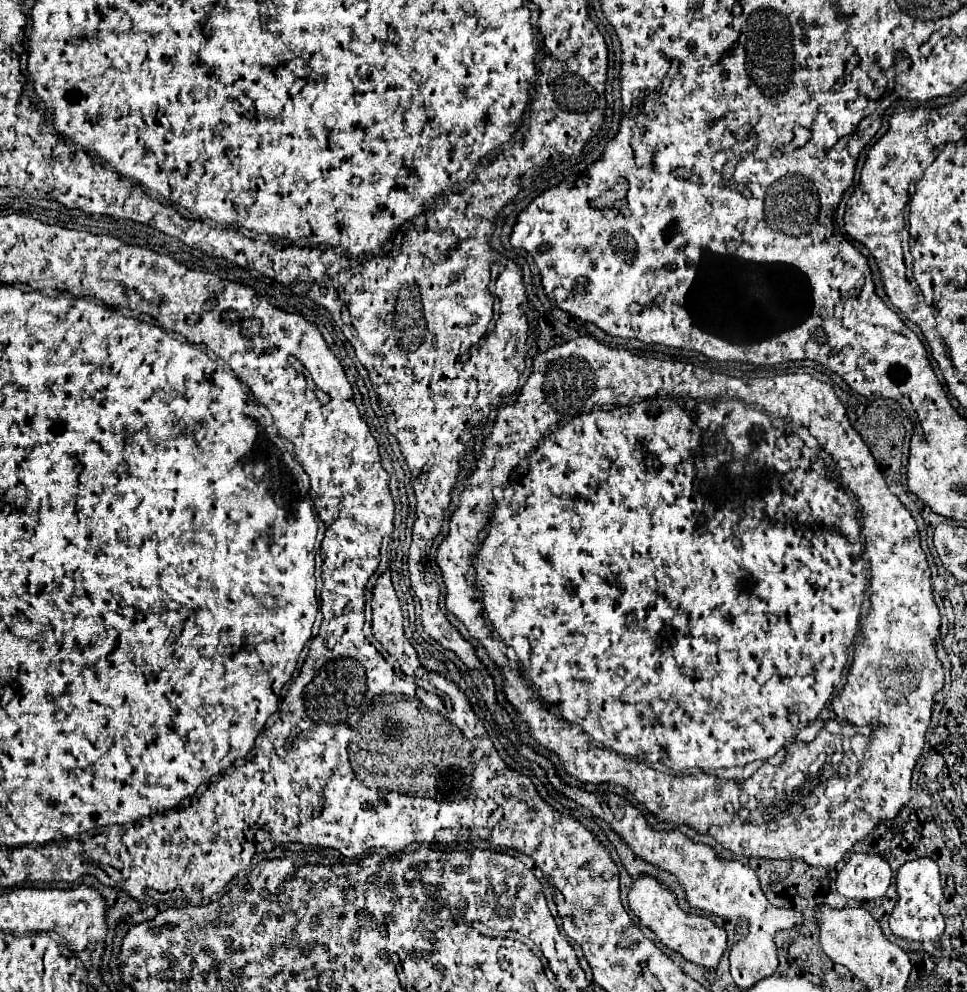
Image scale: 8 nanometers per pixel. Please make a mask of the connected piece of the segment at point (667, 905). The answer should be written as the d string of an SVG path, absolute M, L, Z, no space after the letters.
M639 875L633 881L627 899L629 899L633 913L641 919L641 923L647 925L649 929L653 929L657 939L661 939L669 949L681 953L687 961L693 961L701 967L717 967L719 965L719 959L723 957L723 953L727 949L725 929L707 917L697 917L697 915L685 913L677 903L677 895L671 889L667 889L661 881L657 881L651 875Z

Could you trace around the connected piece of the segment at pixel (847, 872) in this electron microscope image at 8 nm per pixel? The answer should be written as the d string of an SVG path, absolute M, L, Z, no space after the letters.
M853 853L837 877L837 891L847 899L873 901L885 895L891 883L891 867L879 855Z

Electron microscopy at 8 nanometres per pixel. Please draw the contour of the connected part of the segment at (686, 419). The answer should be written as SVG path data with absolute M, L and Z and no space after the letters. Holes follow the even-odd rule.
M579 337L579 339L573 339L573 341L567 341L567 343L563 343L563 345L557 345L557 347L553 347L553 349L549 349L549 351L545 351L545 353L539 353L539 355L537 355L537 357L535 357L535 359L533 359L533 373L531 373L531 377L529 377L529 379L527 379L527 383L525 383L525 385L523 385L523 389L521 389L521 395L519 395L519 401L517 401L517 403L513 403L513 405L505 405L505 407L503 407L503 409L499 409L499 413L497 413L497 421L495 421L495 427L493 427L493 431L491 431L491 437L489 437L489 439L485 439L485 447L483 447L483 455L481 455L481 457L479 457L479 461L477 461L477 469L475 469L475 473L473 473L473 475L471 475L471 477L469 477L469 481L467 481L467 485L465 485L465 489L463 489L463 493L461 493L461 497L459 497L459 495L460 495L460 493L461 493L461 489L460 489L460 488L459 488L459 487L454 487L454 488L453 488L453 491L452 491L452 492L451 492L451 503L450 503L450 506L449 506L449 507L448 507L448 508L447 508L447 511L445 511L445 514L452 514L452 513L453 513L453 512L454 512L454 510L455 510L455 509L456 509L456 506L457 506L457 505L458 505L458 503L459 503L459 507L457 507L457 511L455 511L455 513L453 513L453 515L451 515L451 516L450 516L450 515L446 515L446 516L445 516L445 517L444 517L444 519L443 519L443 523L442 523L442 530L441 530L441 532L440 532L440 534L439 534L439 535L438 535L438 536L437 536L437 538L445 538L445 537L446 537L446 536L447 536L447 539L445 539L445 541L443 541L443 543L441 543L441 545L439 545L439 544L434 544L434 545L433 545L433 546L432 546L432 547L431 547L431 550L430 550L430 554L429 554L429 555L428 555L428 554L427 554L427 559L429 559L429 557L430 557L430 558L431 558L431 559L430 559L430 561L431 561L431 565L432 565L432 567L433 567L433 568L434 568L434 570L435 570L435 574L436 574L436 575L437 575L437 581L438 581L438 583L439 583L439 586L440 586L440 588L441 588L441 597L443 597L443 593L446 593L446 586L445 586L445 585L447 585L447 595L445 595L445 603L447 603L447 609L449 609L449 611L451 611L451 613L453 613L453 615L455 615L455 617L457 617L457 619L459 619L459 621L463 621L463 623L465 623L465 627L467 627L467 629L469 629L469 635L471 635L471 637L473 637L473 639L477 639L477 641L479 641L479 643L481 643L481 645L483 645L483 647L485 647L485 649L487 649L487 655L489 655L489 657L491 657L491 659L493 659L493 661L495 661L495 663L497 663L497 667L499 667L499 669L501 669L501 673L503 673L503 679L505 679L505 689L503 689L503 691L505 691L505 695L507 695L507 701L509 701L509 703L513 703L513 707L515 707L515 709L517 709L517 711L519 711L519 713L521 713L521 719L523 719L523 721L525 721L525 723L527 723L527 725L529 725L529 729L531 729L531 735L533 735L533 737L535 737L535 739L537 739L537 741L539 741L539 743L541 743L541 745L543 745L543 747L547 747L547 749L553 749L553 751L555 751L555 753L557 753L557 755L559 755L559 757L561 757L561 759L563 759L563 765L565 765L565 769L567 769L567 773L569 773L569 775L573 775L573 777L575 777L575 779L574 779L574 778L572 778L572 777L571 777L571 776L569 776L569 775L568 775L568 774L566 774L566 772L565 772L565 770L564 770L564 769L563 769L563 767L562 767L562 762L561 762L561 760L560 760L560 759L559 759L559 757L558 757L558 756L557 756L557 755L556 755L556 754L555 754L555 757L557 757L557 759L555 759L555 761L551 761L551 762L552 762L552 763L555 763L555 765L553 765L553 766L554 766L554 767L555 767L555 769L556 769L556 771L557 771L557 774L558 774L558 775L559 775L559 777L561 777L561 779L563 779L563 781L565 781L565 783L567 783L567 784L569 784L569 785L570 785L570 786L572 786L572 787L578 787L578 788L585 788L585 789L587 789L587 788L586 788L586 786L587 786L587 785L586 785L586 784L584 784L584 783L582 783L582 782L580 782L580 781L585 781L585 783L595 783L595 785L597 785L597 783L615 783L615 785L621 785L621 787L625 787L625 789L627 789L627 791L631 791L631 793L633 793L633 795L635 795L635 797L637 797L637 799L639 799L639 801L641 801L641 803L643 803L643 805L645 805L645 807L647 807L647 809L649 809L649 811L653 811L653 813L655 813L655 815L657 815L657 817L661 817L661 819L665 819L665 821L671 821L671 823L675 823L675 825L689 825L689 827L693 827L693 829L695 829L695 831L699 831L699 833L709 833L709 835L711 835L711 837L715 837L715 841L719 841L719 843L721 843L721 845L723 845L723 847L727 847L727 849L731 849L731 851L733 851L733 853L735 853L735 855L745 855L745 857L771 857L771 859L803 859L803 861L807 861L807 863L809 863L809 865L823 865L823 867L835 867L835 865L837 865L837 863L839 863L839 861L841 861L841 859L843 859L843 855L845 855L845 853L847 853L847 851L849 851L849 849L851 849L851 847L853 847L853 845L855 845L855 843L857 843L857 841L861 841L861 839L865 839L865 837L867 837L867 835L869 835L869 833L871 833L871 831L873 831L873 829L875 829L875 825L877 825L877 823L879 823L879 821L881 821L881 819L893 819L893 817L895 817L895 815L897 815L897 813L899 813L899 809L901 809L901 807L903 807L903 805L905 805L905 803L909 803L909 799L911 799L911 787L909 787L909 783L911 783L911 773L913 773L913 767L915 767L915 761L917 761L917 757L919 757L919 755L921 755L921 749L923 749L923 741L925 741L925 739L923 739L923 737L925 737L925 731L927 731L927 725L929 725L929 719L931 719L931 705L933 705L933 701L935 701L935 693L937 693L937 691L939 691L939 689L941 689L941 687L943 687L943 669L941 669L941 663L939 663L939 659L937 659L937 655L935 655L935 645L933 645L933 643L935 643L935 639L937 639L937 637L939 637L939 625L941 625L941 617L939 617L939 611L937 611L937 605L935 605L935 601L933 601L933 595L931 595L931 569L929 569L929 563L927 563L927 555L925 555L925 551L923 551L923 549L921 549L921 543L919 543L919 531L917 531L917 523L915 523L915 519L913 519L913 517L911 517L911 513L909 513L909 509L907 509L907 507L905 507L905 505L903 505L903 503L901 503L901 501L899 501L899 499L897 499L897 497L895 497L895 495L893 495L893 493L891 493L891 491L889 491L889 487L887 487L887 483L885 483L885 479L883 479L883 475L881 475L881 471L879 471L879 467L877 467L877 461L875 461L875 459L873 459L873 455L871 455L871 451L869 451L869 447L867 447L867 445L865 445L865 443L863 443L863 439L861 439L861 435L859 435L859 433L857 433L857 431L855 431L855 429L853 429L853 427L851 427L851 423L849 423L849 419L847 419L847 415L845 415L845 407L843 407L843 403L841 403L841 401L839 401L839 399L837 399L837 397L835 397L835 391L833 391L833 387L831 387L831 385L827 385L827 383L821 383L821 381L817 381L817 379L813 379L813 377L811 377L811 375L810 375L810 374L808 374L808 373L791 373L791 375L777 375L777 377L769 377L769 379L767 379L767 377L765 377L765 379L759 379L759 377L749 377L749 379L737 379L737 377L729 377L729 375L719 375L719 373L717 373L717 371L715 371L715 369L713 369L713 371L709 371L709 369L701 369L701 367L695 367L695 365L691 365L691 363L681 363L681 361L661 361L661 359L655 359L655 357L641 357L641 355L633 355L633 353L629 353L629 351L625 351L625 349L611 349L611 347L605 347L605 345L601 345L601 343L597 343L597 341L595 341L595 339L593 339L593 337ZM611 405L631 405L631 407L617 407L617 409L613 409L613 411L601 411L601 409L609 409L609 407L611 407ZM787 415L791 415L791 423L797 423L797 425L803 425L803 427L807 427L807 429L809 429L809 433L811 433L811 435L813 435L813 437L815 437L815 439L817 439L817 441L819 441L819 445L821 445L821 449L823 449L823 451L825 451L825 455L827 455L827 459L831 459L831 463L833 463L833 471L835 471L835 475L837 475L837 477L839 477L839 479L841 479L841 483L843 483L843 485L841 485L841 483L839 483L839 481L837 481L837 479L835 479L835 475L833 475L833 473L831 473L831 471L829 471L829 469L827 469L827 465L825 465L825 463L823 463L823 459L821 459L821 455L817 455L817 453L815 453L815 451L813 451L813 449L807 449L807 447L805 447L805 445L803 445L803 441L801 441L801 439L799 439L799 437L797 437L797 435L795 435L795 433L793 433L793 425L791 425L791 423L789 423L789 421L783 421L783 419L779 419L779 417L787 417ZM555 427L559 427L559 429L557 429L557 431L555 431L555 433L551 433L551 437L547 437L547 441L543 441L543 439L545 439L545 435L547 435L547 431L551 431L551 429L555 429ZM527 453L531 453L531 455L529 455L529 463L525 463L525 465L521 465L521 467L519 467L519 461L521 461L521 459L523 459L523 457L525 457L525 455L527 455ZM503 485L507 485L507 489L505 489L505 497L503 497L503 501L499 501L499 503L497 503L497 507L495 507L495 497L493 497L493 489L495 489L495 487L503 487ZM868 581L869 581L869 589L871 589L871 591L869 591L869 611L867 611L867 613L863 613L863 615L861 615L861 603L863 603L863 599L865 599L865 586L867 586L867 584L868 584ZM851 643L853 643L853 645L855 645L855 655L853 655L853 663L851 663L851 667L849 667L849 671L847 671L847 683L845 683L845 687L843 687L843 689L841 689L841 693L839 693L839 695L837 695L837 697L833 697L833 695L835 695L835 691L837 691L837 689L839 689L839 685L841 685L841 673L843 673L843 669L845 669L845 667L847 667L847 653L849 653L849 647L851 647ZM575 723L579 723L579 725L581 725L581 727L583 727L583 729L585 729L585 731L587 731L587 733L589 733L589 735L591 735L591 737L593 737L593 739L595 739L595 741L597 741L597 743L601 743L601 745L603 745L603 747L599 747L599 745L597 745L597 743L595 743L595 741L591 741L591 737L587 737L587 733L583 733L583 729L581 729L581 727L579 727L579 725L575 725ZM797 733L799 733L799 739L800 739L800 737L801 737L801 738L802 738L802 740L804 740L804 739L803 739L803 738L806 738L806 742L811 742L811 743L801 743L801 741L795 741L795 743L791 743L791 741L793 741L793 737L795 737L795 735L797 735ZM605 747L609 747L609 749L615 749L615 751L617 751L617 753L621 753L621 755L625 755L625 757L631 757L631 759L637 759L637 761L629 761L629 759L625 759L625 757L621 757L621 755L617 755L617 753L611 753L611 751L607 751L607 749L605 749ZM653 763L661 763L661 765L665 765L665 767L667 767L667 769L671 769L671 771L675 771L675 773L687 773L687 771L691 771L691 769L695 769L695 767L697 767L697 769L703 769L703 771L713 771L713 769L717 769L717 767L731 767L731 765L745 765L745 763L750 763L750 764L747 764L747 765L745 765L745 766L742 766L742 767L740 767L740 768L739 768L739 767L731 767L731 768L720 768L720 769L717 769L717 770L716 770L716 776L717 776L717 777L715 777L715 775L709 775L709 773L701 773L701 771L695 771L695 773L691 773L691 775L683 775L683 777L677 777L677 775L671 775L671 773L667 773L667 771L657 771L657 769L653 769L653 767L651 767L651 765L653 765Z

